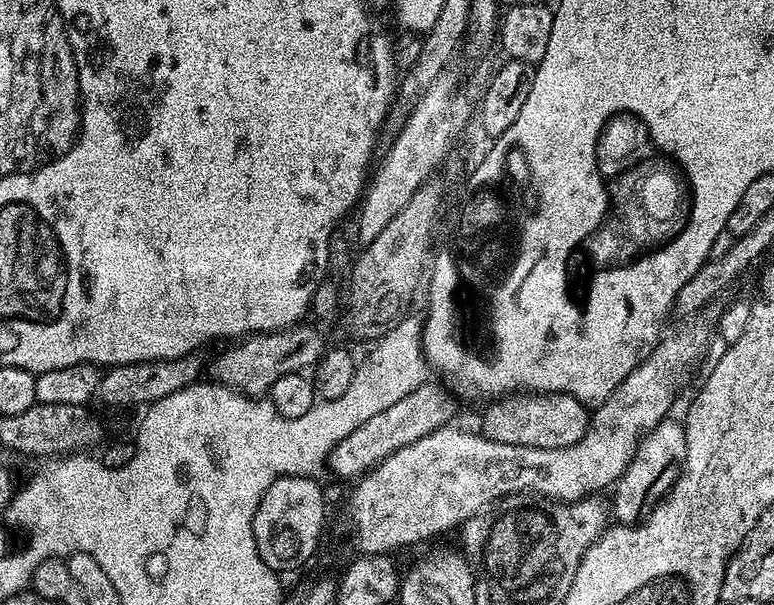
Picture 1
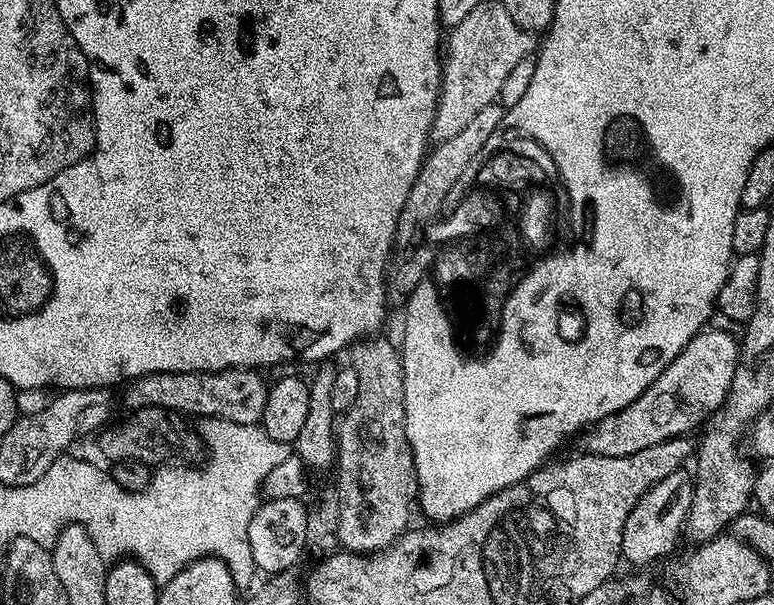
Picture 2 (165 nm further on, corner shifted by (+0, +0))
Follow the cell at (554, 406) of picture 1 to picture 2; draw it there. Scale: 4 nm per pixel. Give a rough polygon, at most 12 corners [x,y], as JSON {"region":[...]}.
{"region":[[701,330],[634,402],[579,437],[626,458],[695,433],[724,404],[740,361]]}

